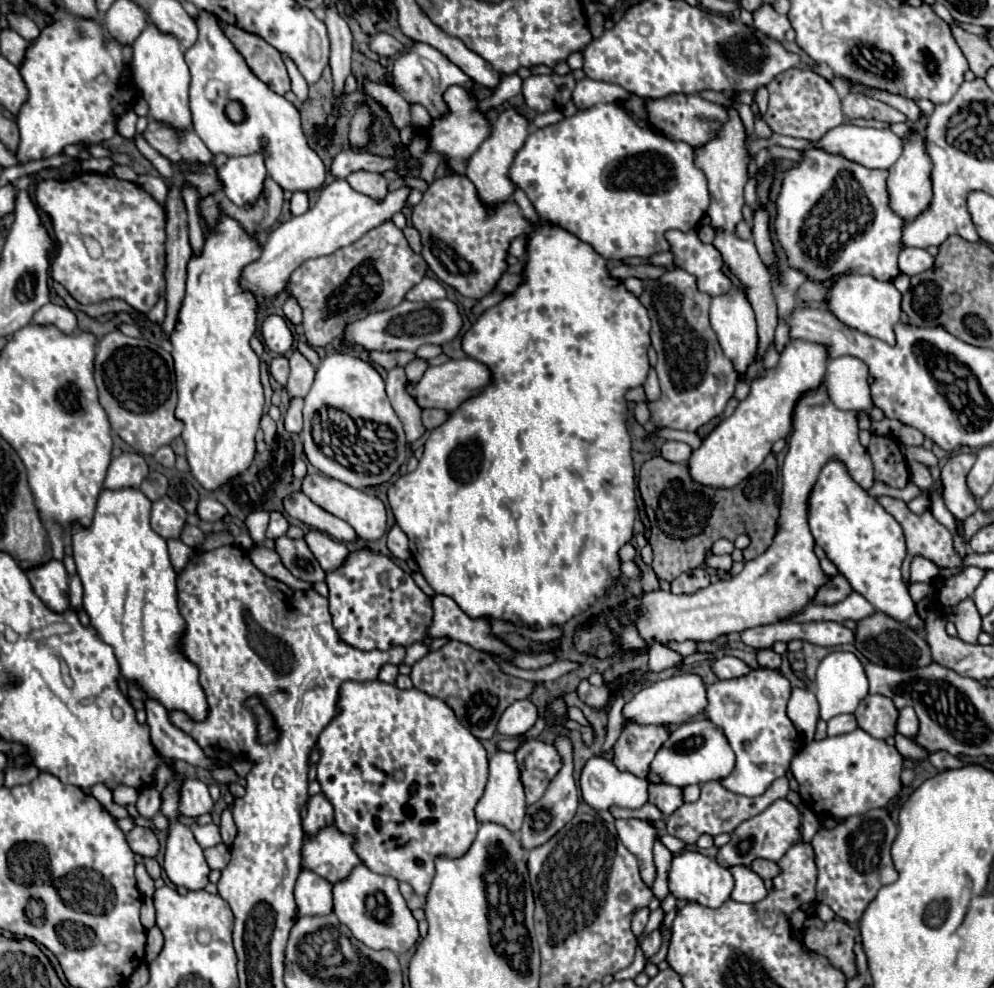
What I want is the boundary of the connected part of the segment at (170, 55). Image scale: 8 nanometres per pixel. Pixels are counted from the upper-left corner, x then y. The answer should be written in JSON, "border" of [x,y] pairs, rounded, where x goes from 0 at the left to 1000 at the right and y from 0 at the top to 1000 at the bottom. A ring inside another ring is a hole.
{"border":[[[149,23],[149,27],[143,31],[143,35],[135,41],[133,46],[133,80],[135,86],[141,94],[141,98],[147,100],[149,104],[149,116],[183,135],[183,133],[193,133],[193,114],[189,108],[189,86],[191,86],[191,76],[189,76],[189,66],[185,64],[185,52],[173,35],[165,35]]]}

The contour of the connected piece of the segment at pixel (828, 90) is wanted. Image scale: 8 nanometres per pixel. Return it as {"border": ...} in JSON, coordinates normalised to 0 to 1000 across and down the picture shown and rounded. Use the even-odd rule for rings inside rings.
{"border":[[[797,68],[787,72],[773,84],[773,94],[775,102],[767,120],[783,137],[823,143],[835,131],[847,127],[847,104],[841,88],[813,68]]]}

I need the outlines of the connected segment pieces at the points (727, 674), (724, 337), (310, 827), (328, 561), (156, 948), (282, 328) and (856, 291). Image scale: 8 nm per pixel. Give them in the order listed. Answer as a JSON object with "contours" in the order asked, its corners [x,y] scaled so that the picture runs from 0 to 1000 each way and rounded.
{"contours":[[[[734,663],[718,667],[714,671],[714,675],[716,675],[716,679],[722,687],[736,687],[740,683],[748,683],[748,679],[755,679],[755,675],[748,669],[740,667],[740,665],[734,665]]],[[[738,293],[736,297],[724,299],[716,303],[714,309],[714,329],[722,341],[722,347],[726,351],[726,357],[730,363],[734,363],[734,367],[738,369],[738,376],[742,380],[751,378],[755,367],[761,365],[763,359],[763,337],[761,337],[761,323],[759,323],[759,315],[751,303],[748,297],[744,297],[742,293]]],[[[326,803],[314,805],[310,809],[310,821],[306,827],[306,841],[318,841],[322,833],[334,833],[336,829],[336,819],[332,811],[326,807]]],[[[312,537],[306,546],[308,546],[312,558],[316,560],[316,564],[320,566],[320,570],[324,572],[324,576],[328,580],[334,580],[334,578],[342,576],[352,562],[352,558],[346,550],[336,548],[334,544],[330,544],[322,537]]],[[[153,938],[149,942],[149,954],[147,954],[147,973],[155,973],[159,969],[159,965],[163,963],[163,956],[165,956],[165,950],[163,950],[163,944],[159,938]]],[[[268,319],[264,325],[264,347],[278,359],[288,359],[294,353],[296,337],[284,319]]],[[[859,278],[859,280],[847,280],[843,286],[837,288],[833,297],[833,307],[829,309],[833,315],[837,315],[849,329],[863,333],[875,341],[887,343],[893,349],[901,347],[899,331],[905,325],[905,305],[907,297],[897,286],[885,286],[871,278]]]]}

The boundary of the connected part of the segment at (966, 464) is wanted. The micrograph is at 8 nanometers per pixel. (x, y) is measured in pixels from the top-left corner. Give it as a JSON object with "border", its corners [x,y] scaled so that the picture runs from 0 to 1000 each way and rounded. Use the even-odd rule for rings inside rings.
{"border":[[[966,459],[966,461],[956,463],[954,469],[948,473],[950,511],[964,527],[970,527],[984,515],[984,509],[978,505],[978,501],[974,501],[974,493],[972,493],[972,481],[980,465],[982,463],[978,459],[974,461]]]}

